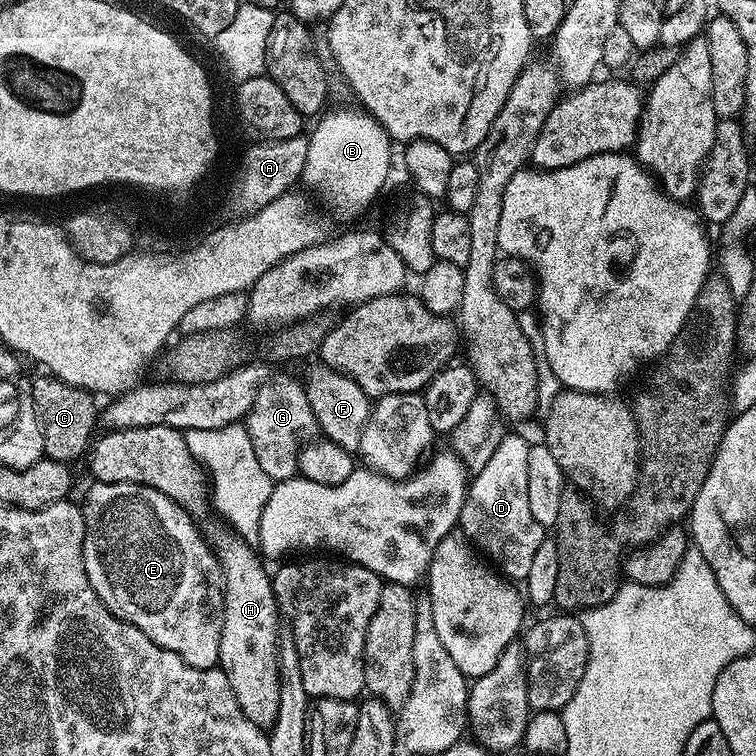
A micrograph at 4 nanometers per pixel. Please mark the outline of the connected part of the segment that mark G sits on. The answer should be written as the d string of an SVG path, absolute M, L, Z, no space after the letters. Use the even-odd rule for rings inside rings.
M271 376L260 381L254 406L250 406L246 417L246 427L259 465L273 482L279 482L297 475L301 449L317 435L318 429L303 383L292 376Z

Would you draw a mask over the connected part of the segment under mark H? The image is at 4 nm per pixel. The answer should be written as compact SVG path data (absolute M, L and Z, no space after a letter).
M220 524L206 528L206 539L212 545L216 560L224 572L224 617L219 667L223 668L226 678L230 678L230 686L234 690L234 698L238 698L238 706L242 706L242 714L246 714L246 718L250 718L250 722L259 728L268 730L278 718L280 640L276 631L280 624L282 628L282 620L278 615L269 569L264 569L265 561L251 543L237 535L231 527Z

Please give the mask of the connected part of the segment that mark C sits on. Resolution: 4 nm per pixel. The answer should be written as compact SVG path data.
M40 374L32 380L32 393L36 415L40 417L44 455L47 459L57 460L63 464L71 465L80 455L89 451L93 443L92 431L98 428L97 397L85 388L70 386L62 382L57 376Z

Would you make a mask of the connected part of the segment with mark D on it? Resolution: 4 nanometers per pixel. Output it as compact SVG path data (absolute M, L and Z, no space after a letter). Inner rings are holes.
M505 434L501 444L498 445L498 450L494 450L494 455L490 457L490 462L486 462L486 467L471 477L466 488L458 525L459 531L463 532L473 545L512 582L522 582L526 574L530 574L534 554L538 551L540 543L546 539L546 530L534 518L534 514L530 514L530 498L526 494L526 458L529 447L529 441L524 441L522 437Z

